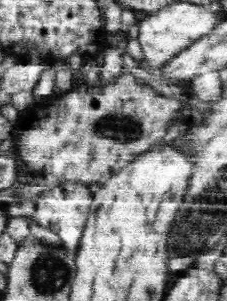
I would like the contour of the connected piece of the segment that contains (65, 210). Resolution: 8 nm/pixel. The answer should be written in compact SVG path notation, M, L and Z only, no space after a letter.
M64 180L60 182L59 186L43 191L36 199L36 210L34 212L36 223L57 233L66 249L73 255L79 249L80 239L90 214L93 194L89 190L88 184L83 181Z

